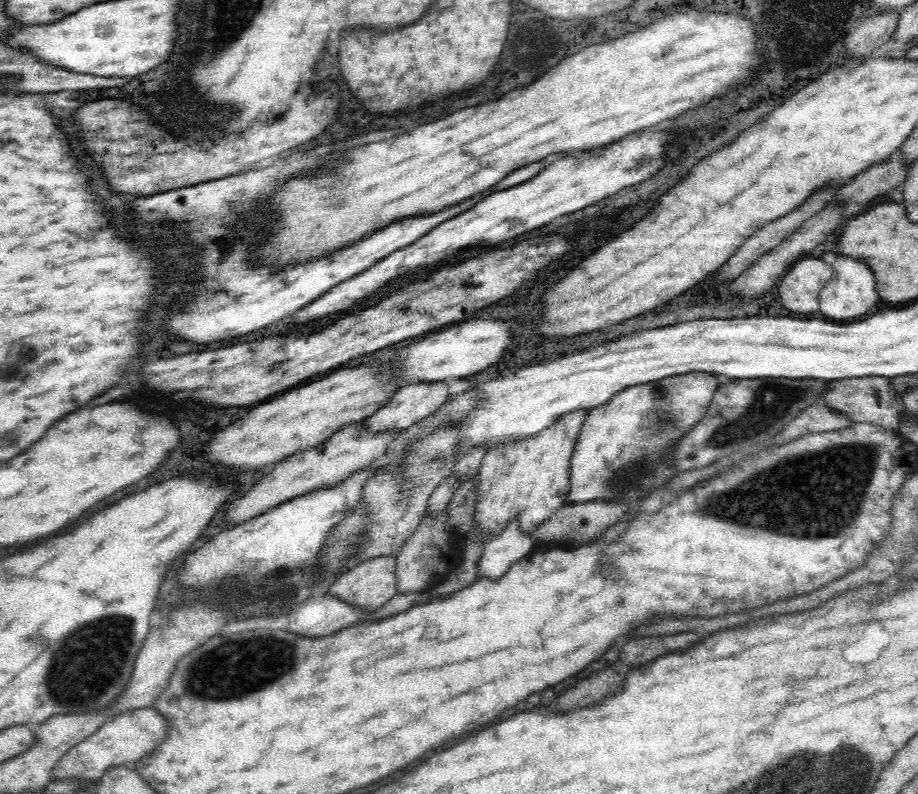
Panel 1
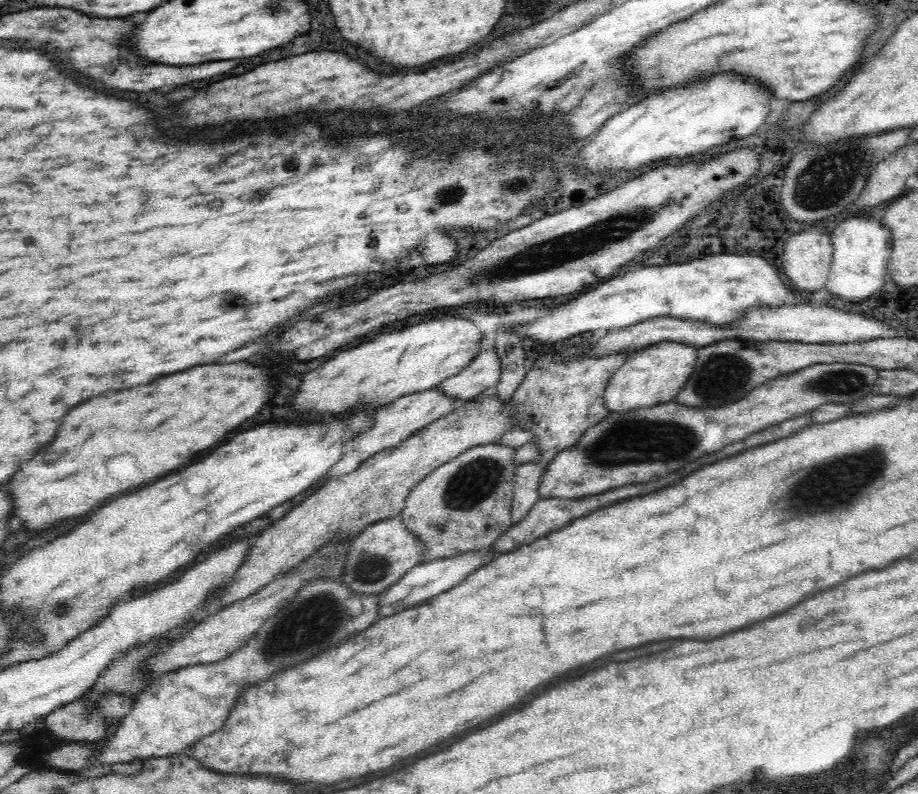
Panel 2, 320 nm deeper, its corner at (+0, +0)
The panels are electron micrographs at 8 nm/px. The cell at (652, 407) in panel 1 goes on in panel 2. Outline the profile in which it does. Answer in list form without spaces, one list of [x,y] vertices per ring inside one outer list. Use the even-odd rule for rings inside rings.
[[[666,341],[629,353],[626,362],[612,374],[608,381],[604,400],[609,412],[650,409],[651,406],[664,402],[673,402],[696,366],[698,350],[699,348],[694,345]]]

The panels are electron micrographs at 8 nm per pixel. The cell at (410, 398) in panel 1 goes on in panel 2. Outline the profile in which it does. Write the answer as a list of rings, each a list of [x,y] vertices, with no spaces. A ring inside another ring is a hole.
[[[495,346],[484,348],[466,368],[444,379],[437,389],[461,402],[493,391],[502,374],[500,361]]]

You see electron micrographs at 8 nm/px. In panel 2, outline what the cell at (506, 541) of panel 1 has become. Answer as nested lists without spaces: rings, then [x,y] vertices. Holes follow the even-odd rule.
[[[536,460],[517,465],[513,479],[512,522],[520,522],[538,502],[542,466]]]

